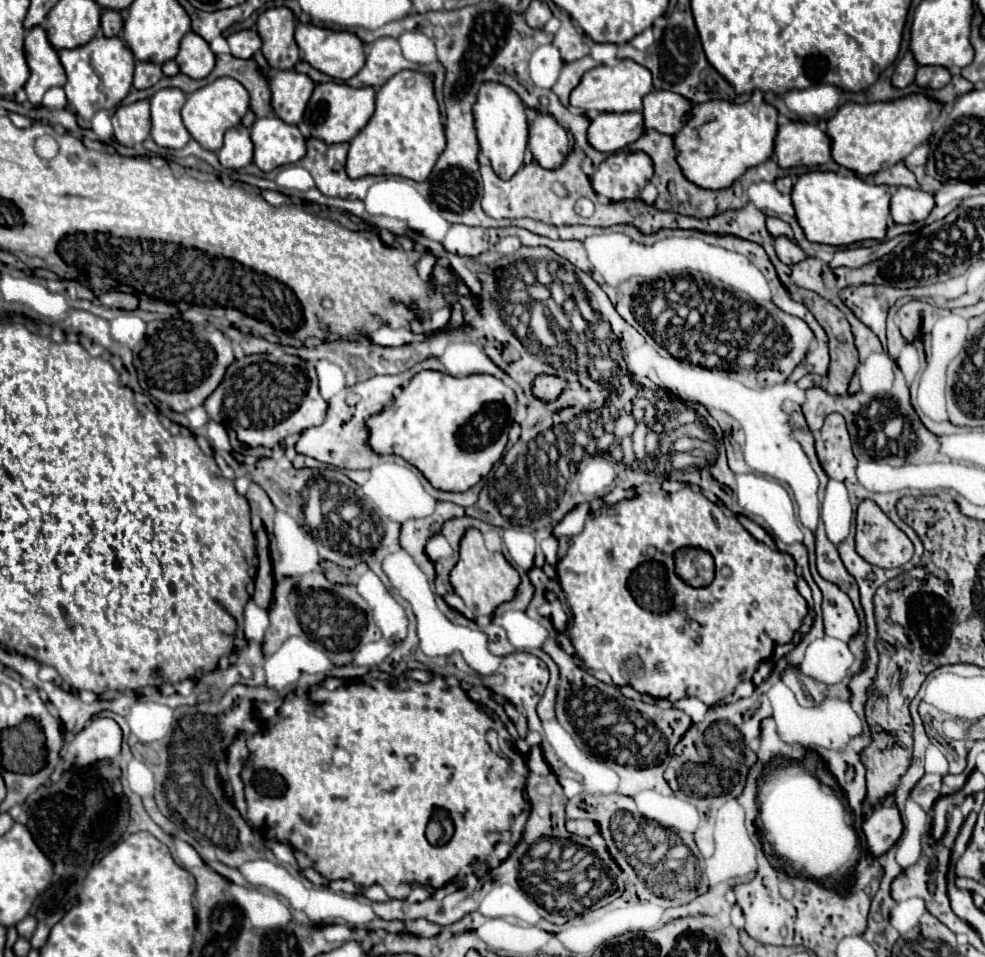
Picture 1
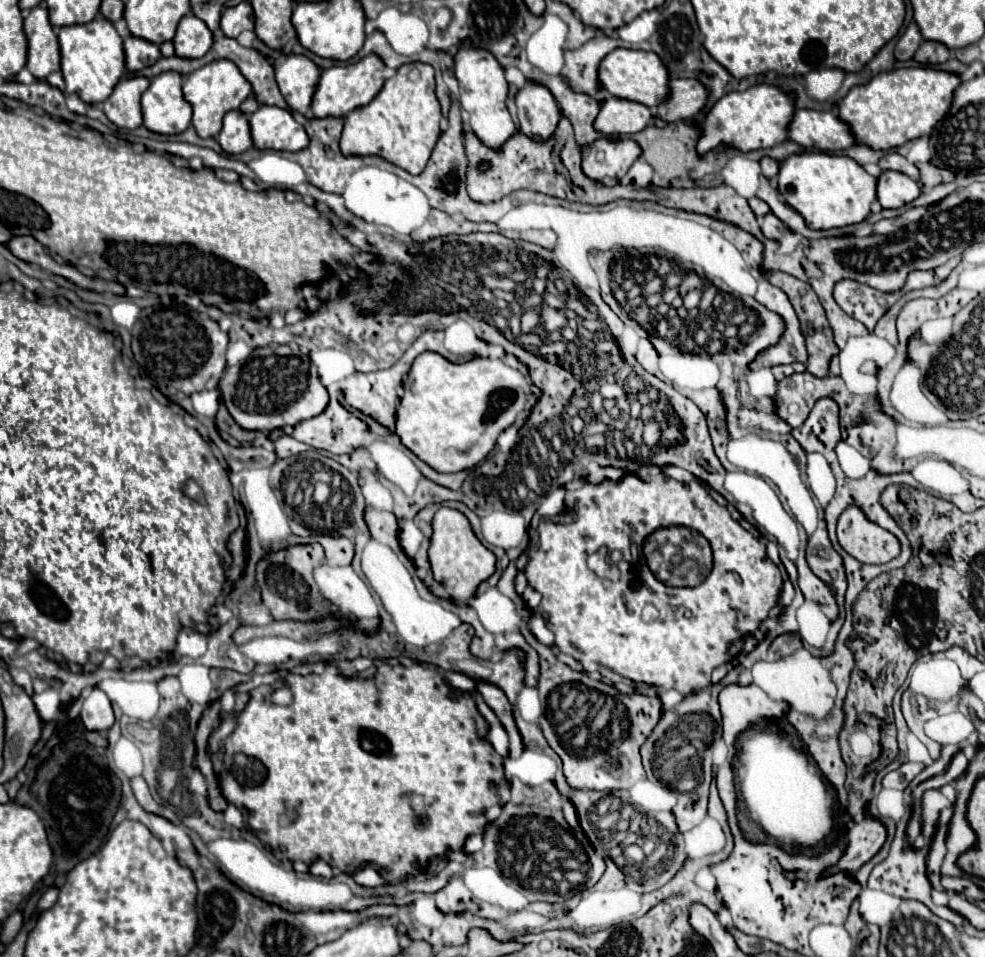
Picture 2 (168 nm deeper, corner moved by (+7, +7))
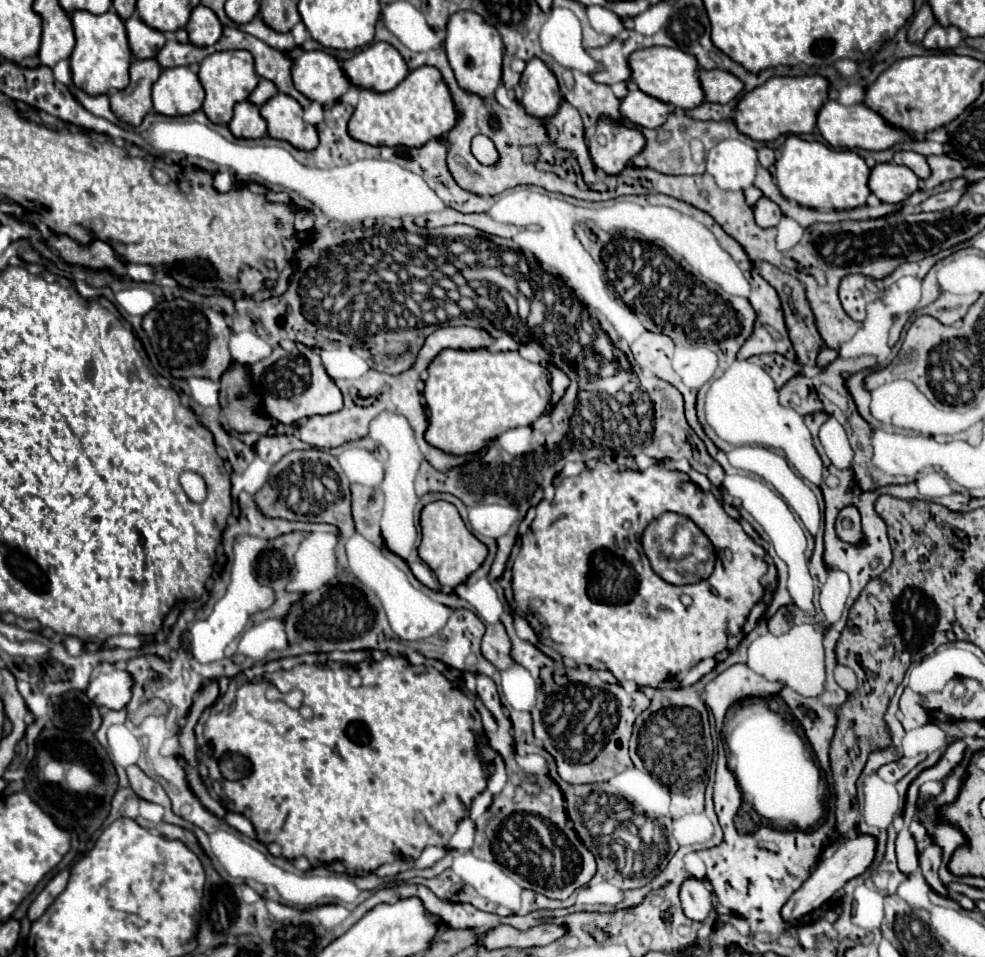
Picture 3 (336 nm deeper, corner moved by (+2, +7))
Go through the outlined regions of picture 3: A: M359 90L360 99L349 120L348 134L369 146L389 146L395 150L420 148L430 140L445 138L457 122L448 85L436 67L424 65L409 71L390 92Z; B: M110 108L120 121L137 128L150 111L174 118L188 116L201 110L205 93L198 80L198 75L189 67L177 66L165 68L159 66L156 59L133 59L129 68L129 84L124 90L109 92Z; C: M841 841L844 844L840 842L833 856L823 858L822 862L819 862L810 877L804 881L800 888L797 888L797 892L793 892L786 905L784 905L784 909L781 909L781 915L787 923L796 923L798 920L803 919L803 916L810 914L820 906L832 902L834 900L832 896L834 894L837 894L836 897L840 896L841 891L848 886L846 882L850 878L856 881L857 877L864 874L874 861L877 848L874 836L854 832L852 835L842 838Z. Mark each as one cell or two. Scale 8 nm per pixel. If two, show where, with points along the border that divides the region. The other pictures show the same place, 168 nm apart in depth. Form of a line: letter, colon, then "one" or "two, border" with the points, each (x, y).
A: one
B: two, border (162, 69), (150, 89), (153, 110)
C: one

